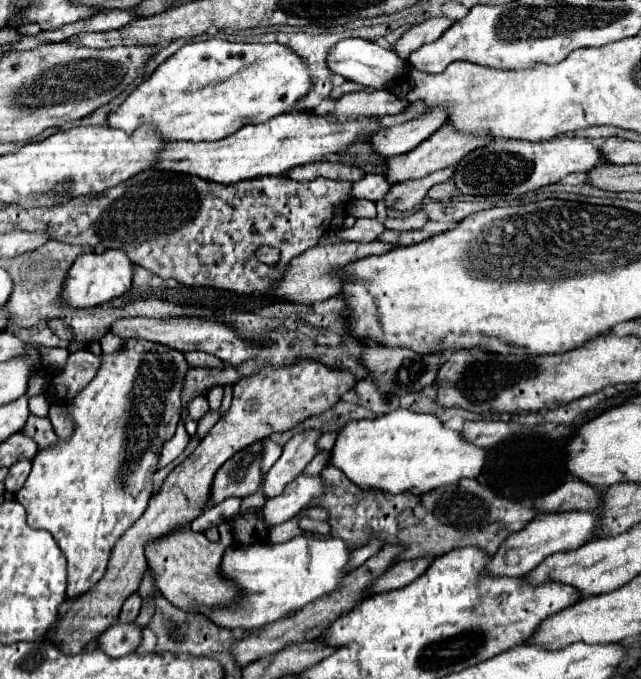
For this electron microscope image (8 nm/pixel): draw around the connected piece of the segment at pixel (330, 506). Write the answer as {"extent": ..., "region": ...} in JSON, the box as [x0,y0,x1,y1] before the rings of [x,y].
{"extent":[308,467,534,559],"region":[[[336,467],[322,469],[324,491],[308,507],[324,507],[328,511],[330,535],[346,543],[350,551],[362,547],[372,537],[378,537],[386,545],[402,545],[400,559],[438,557],[456,547],[478,547],[488,555],[494,555],[498,545],[510,535],[526,527],[534,519],[532,507],[522,507],[506,497],[498,497],[486,485],[476,479],[462,479],[456,485],[446,485],[422,495],[402,493],[386,495],[374,491],[360,491],[348,477]]]}

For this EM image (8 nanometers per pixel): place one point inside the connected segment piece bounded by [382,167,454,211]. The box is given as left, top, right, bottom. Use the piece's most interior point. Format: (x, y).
(404, 196)

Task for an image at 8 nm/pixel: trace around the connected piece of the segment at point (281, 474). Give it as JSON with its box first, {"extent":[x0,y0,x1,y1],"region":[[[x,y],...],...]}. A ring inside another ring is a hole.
{"extent":[264,431,320,497],"region":[[[304,431],[294,435],[286,443],[280,459],[274,463],[274,467],[266,475],[264,493],[268,497],[278,497],[284,491],[284,487],[304,471],[304,467],[318,453],[318,447],[316,447],[318,437],[320,437],[318,431]]]}

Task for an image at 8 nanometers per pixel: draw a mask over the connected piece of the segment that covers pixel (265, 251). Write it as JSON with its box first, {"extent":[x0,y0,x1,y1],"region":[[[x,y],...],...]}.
{"extent":[258,246,279,267],"region":[[[264,246],[258,251],[258,259],[260,259],[262,263],[274,267],[274,265],[278,265],[279,262],[279,250],[273,247]]]}

